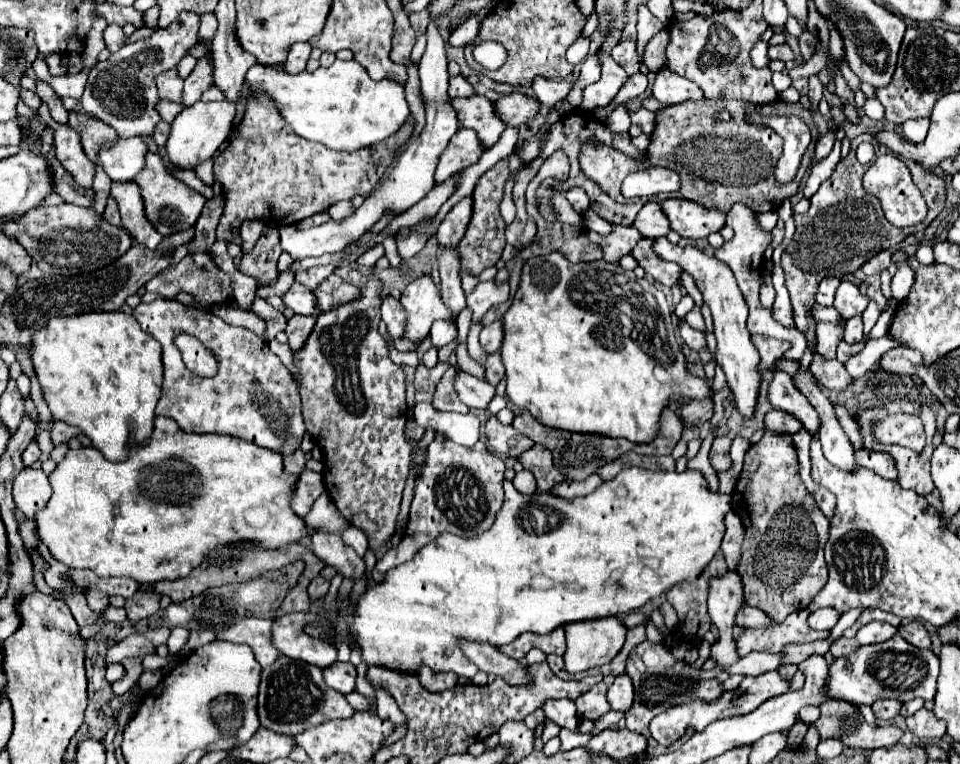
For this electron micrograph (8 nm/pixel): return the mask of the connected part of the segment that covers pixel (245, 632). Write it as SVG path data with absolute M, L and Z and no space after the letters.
M248 617L216 633L216 639L230 641L230 643L246 643L254 651L254 657L258 659L258 663L262 667L268 667L278 659L278 651L274 651L274 645L270 641L270 629L272 629L270 619Z

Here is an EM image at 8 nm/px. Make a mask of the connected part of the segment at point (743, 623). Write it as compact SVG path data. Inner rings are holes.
M742 605L742 609L736 615L736 623L740 627L758 627L758 625L760 627L770 627L770 625L774 625L770 621L770 617L766 617L762 611L758 611L754 607L748 607L748 605Z

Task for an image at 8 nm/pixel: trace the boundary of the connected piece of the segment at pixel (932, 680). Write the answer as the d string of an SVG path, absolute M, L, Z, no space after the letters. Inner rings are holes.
M896 633L892 639L878 643L878 645L866 645L860 647L856 653L836 659L830 665L828 675L828 693L838 695L844 701L850 703L864 703L872 705L878 699L898 699L902 703L922 697L924 701L934 699L936 693L936 679L938 679L938 667L940 661L932 651L918 649L914 645L908 645L900 633Z

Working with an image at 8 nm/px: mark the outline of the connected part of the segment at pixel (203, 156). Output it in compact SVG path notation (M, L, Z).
M224 99L218 103L198 101L196 105L182 109L182 113L172 121L172 129L166 141L166 153L170 163L178 169L196 169L200 163L208 161L228 137L232 129L234 113L236 113L236 105Z

